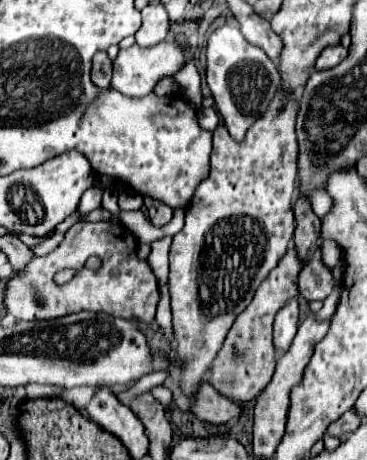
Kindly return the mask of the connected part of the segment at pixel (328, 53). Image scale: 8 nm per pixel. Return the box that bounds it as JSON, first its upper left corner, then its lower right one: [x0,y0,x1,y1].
[315,43,347,71]

